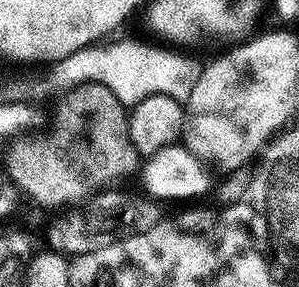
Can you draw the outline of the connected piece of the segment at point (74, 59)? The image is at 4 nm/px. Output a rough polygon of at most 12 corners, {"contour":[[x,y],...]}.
{"contour":[[135,40],[50,65],[50,87],[100,84],[130,106],[186,102],[204,61]]}

